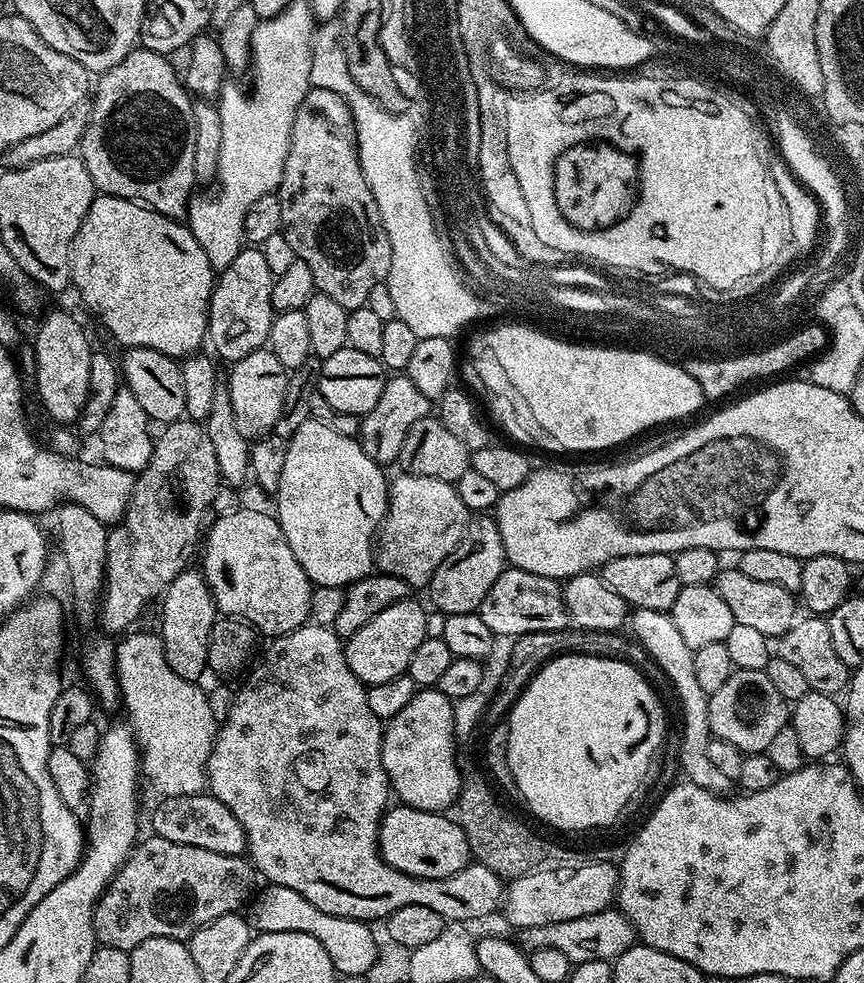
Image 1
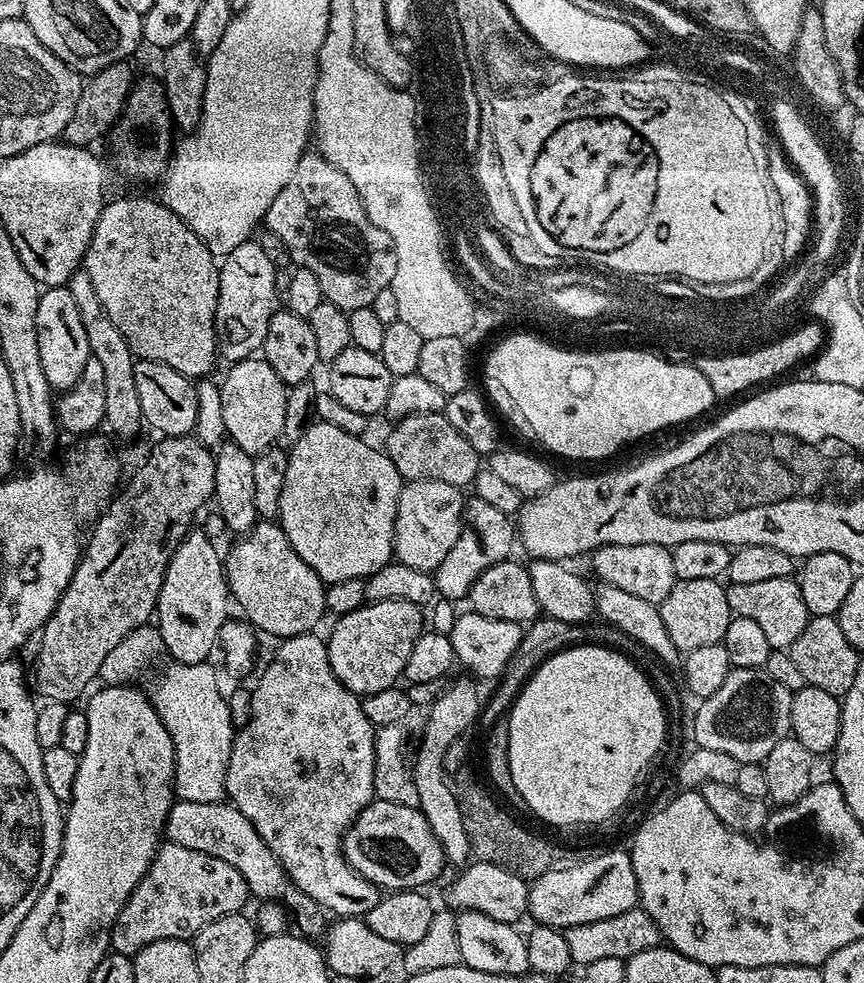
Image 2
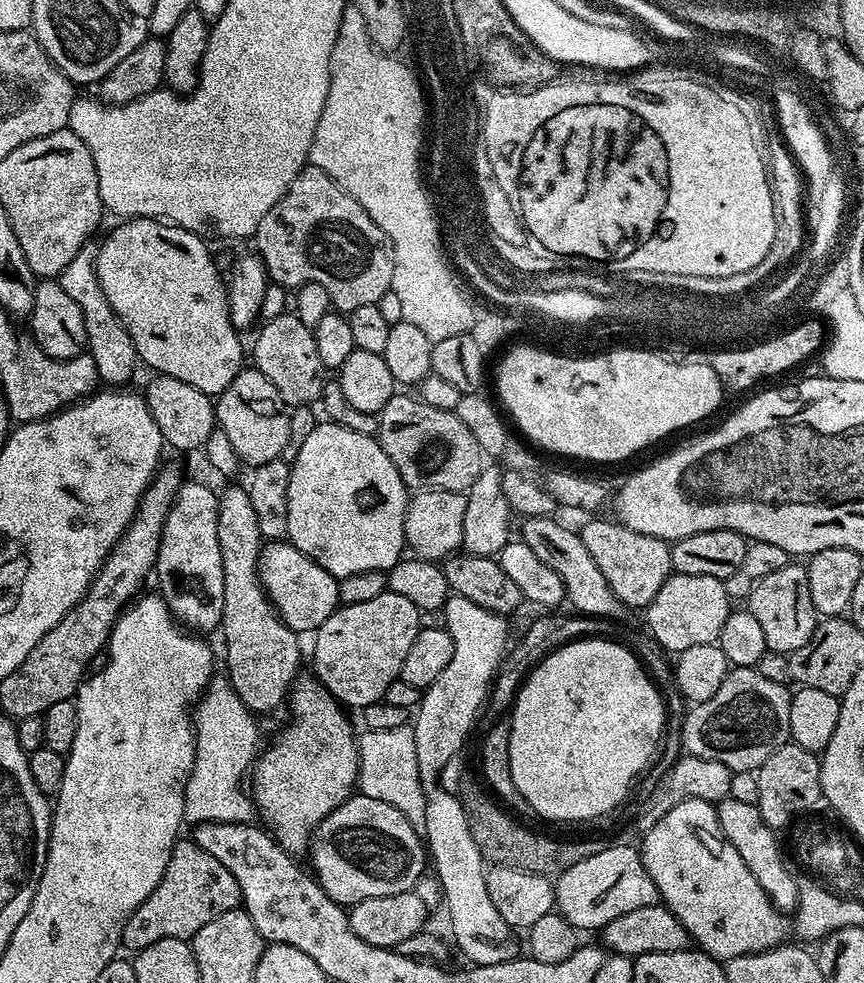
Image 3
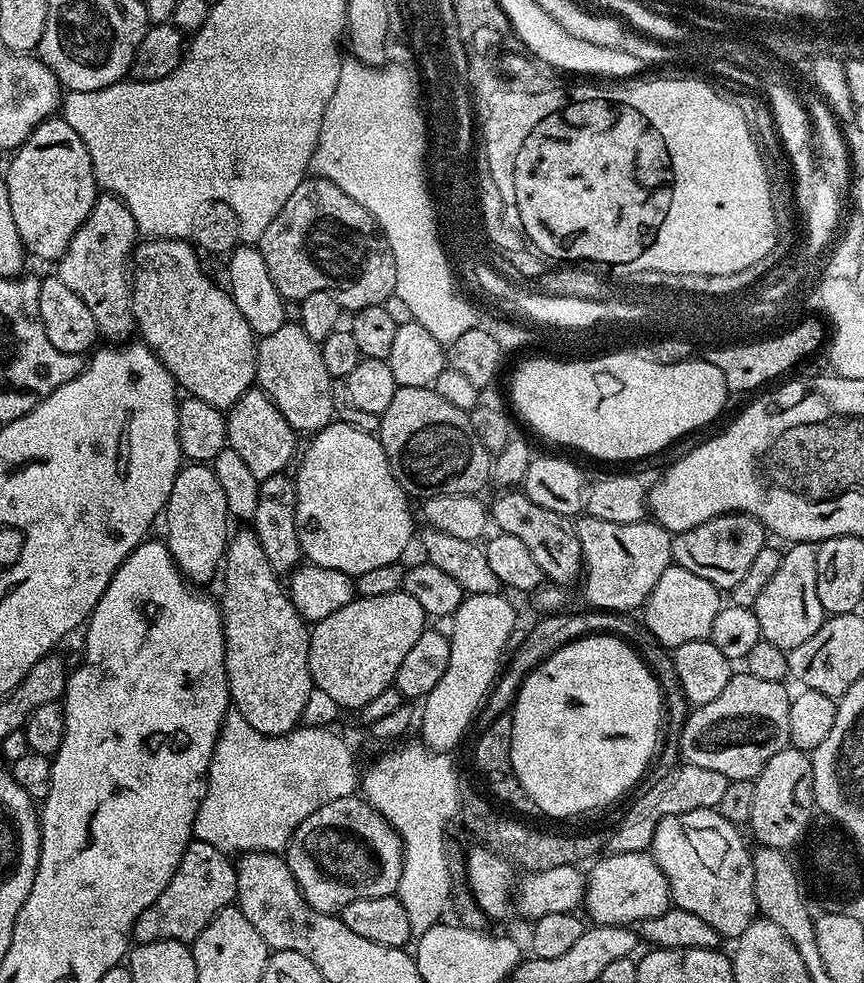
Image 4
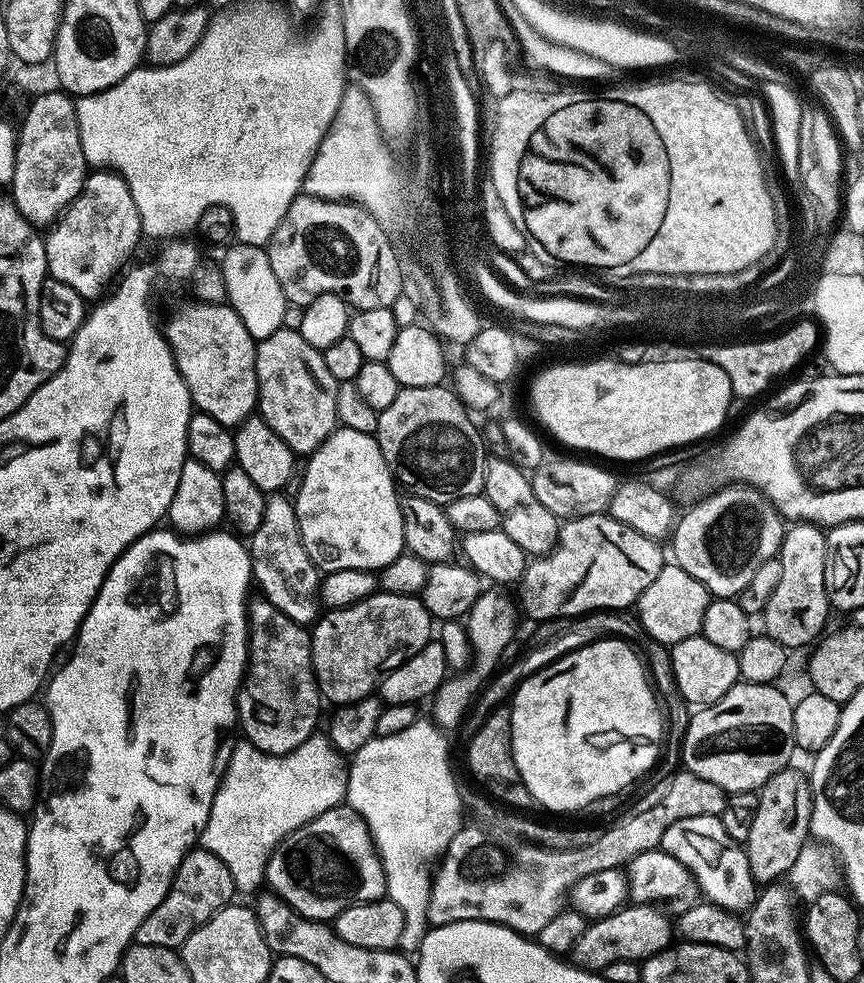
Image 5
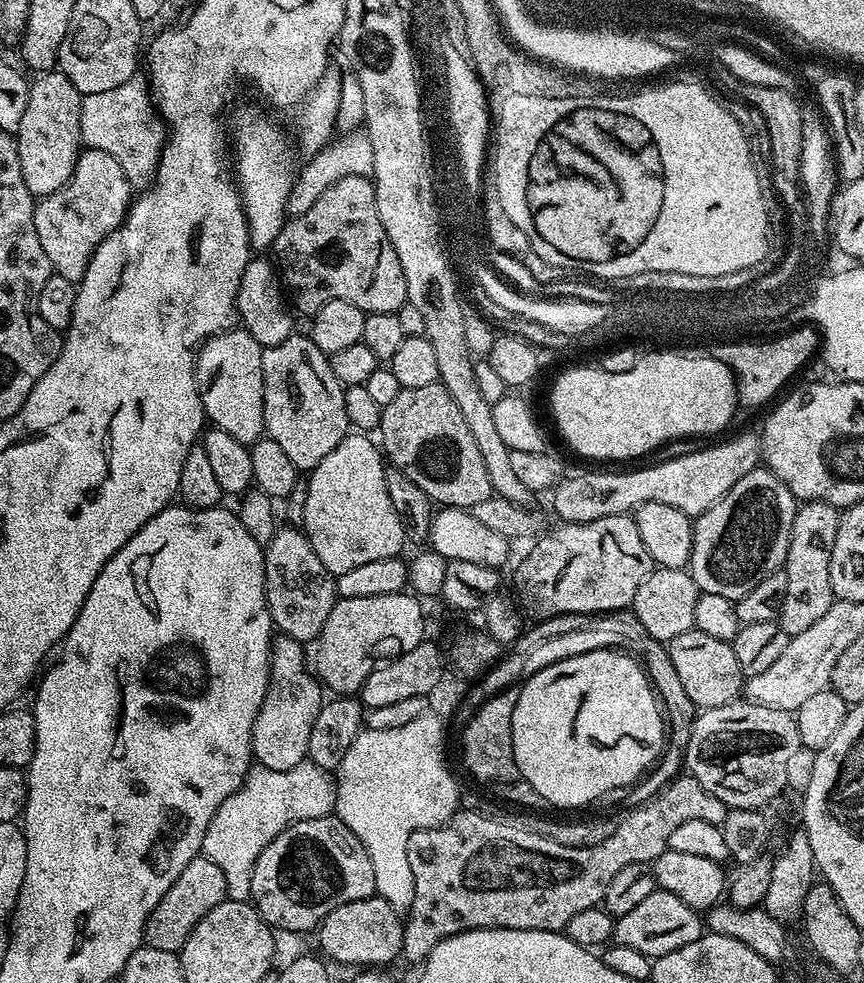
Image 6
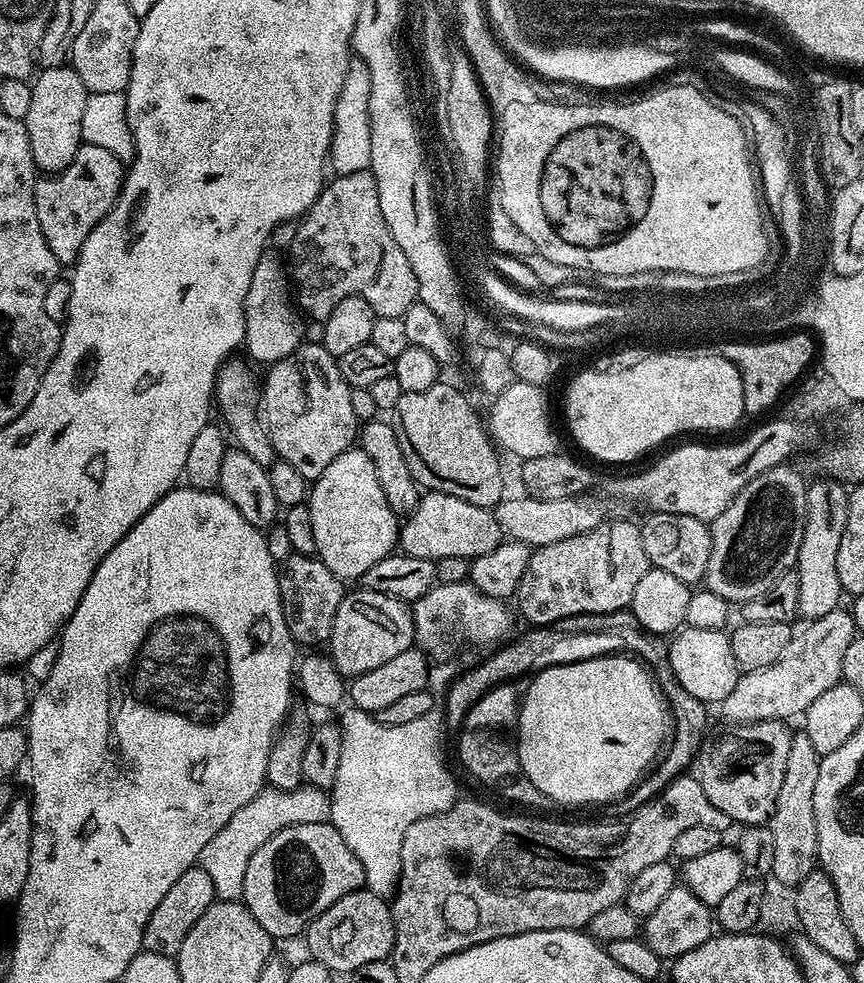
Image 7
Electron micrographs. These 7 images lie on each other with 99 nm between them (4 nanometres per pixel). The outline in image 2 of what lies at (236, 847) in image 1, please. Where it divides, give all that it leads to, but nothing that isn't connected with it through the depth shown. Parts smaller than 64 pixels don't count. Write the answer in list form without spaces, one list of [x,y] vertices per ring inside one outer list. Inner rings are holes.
[[[176,800],[168,811],[168,817],[164,823],[164,836],[169,844],[186,846],[186,850],[202,850],[202,854],[210,854],[210,858],[222,858],[222,862],[234,866],[234,870],[238,870],[238,874],[242,874],[242,878],[246,878],[249,893],[255,899],[257,896],[257,901],[282,902],[285,909],[290,913],[295,927],[296,924],[300,927],[297,928],[299,935],[305,938],[323,937],[326,931],[326,916],[320,905],[312,901],[306,894],[302,894],[302,890],[298,890],[298,886],[292,884],[292,879],[288,877],[286,870],[282,870],[278,858],[274,858],[270,846],[266,846],[266,842],[262,842],[262,834],[258,834],[258,830],[254,830],[250,818],[246,818],[246,814],[242,814],[230,802],[186,802],[185,800]]]

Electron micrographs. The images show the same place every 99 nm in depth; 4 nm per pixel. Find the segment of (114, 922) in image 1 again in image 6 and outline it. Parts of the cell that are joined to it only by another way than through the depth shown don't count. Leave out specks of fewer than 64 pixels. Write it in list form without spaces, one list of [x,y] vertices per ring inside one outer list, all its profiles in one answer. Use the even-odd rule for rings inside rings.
[[[202,854],[195,856],[186,866],[186,870],[182,870],[182,874],[174,878],[174,886],[170,886],[166,894],[162,894],[162,902],[154,906],[144,927],[144,944],[154,950],[179,953],[186,938],[190,938],[194,926],[198,926],[198,922],[202,922],[202,918],[206,918],[206,914],[214,910],[214,906],[221,904],[227,894],[226,876],[222,874],[222,870],[218,870],[218,866],[210,862],[210,858]]]

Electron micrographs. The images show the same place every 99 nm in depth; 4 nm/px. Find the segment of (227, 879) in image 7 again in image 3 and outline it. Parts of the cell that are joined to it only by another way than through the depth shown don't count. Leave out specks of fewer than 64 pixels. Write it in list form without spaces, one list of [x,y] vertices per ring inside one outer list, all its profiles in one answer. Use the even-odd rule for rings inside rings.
[[[213,675],[212,681],[204,690],[204,695],[196,701],[194,705],[194,727],[196,729],[196,753],[194,754],[194,766],[190,778],[186,782],[186,790],[184,791],[184,818],[189,825],[197,824],[247,824],[253,819],[254,805],[249,789],[246,787],[246,777],[249,775],[250,769],[253,767],[254,761],[261,751],[262,743],[260,744],[260,732],[256,729],[257,717],[249,712],[248,708],[242,702],[242,698],[238,698],[238,694],[232,688],[232,683],[228,681],[227,675]]]

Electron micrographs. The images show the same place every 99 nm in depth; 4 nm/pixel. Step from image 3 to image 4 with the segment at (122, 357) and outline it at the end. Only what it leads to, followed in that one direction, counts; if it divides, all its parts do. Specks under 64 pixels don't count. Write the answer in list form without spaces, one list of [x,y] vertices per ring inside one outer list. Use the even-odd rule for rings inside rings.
[[[100,194],[54,268],[56,277],[69,290],[74,290],[82,302],[86,302],[90,314],[94,314],[97,333],[103,339],[105,336],[108,342],[128,342],[134,336],[130,253],[137,243],[138,229],[134,214],[130,214],[117,196]]]

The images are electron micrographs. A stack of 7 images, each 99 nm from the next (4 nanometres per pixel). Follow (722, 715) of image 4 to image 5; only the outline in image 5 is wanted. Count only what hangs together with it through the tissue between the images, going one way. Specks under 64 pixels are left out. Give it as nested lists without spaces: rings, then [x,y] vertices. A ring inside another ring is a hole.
[[[738,682],[718,702],[703,705],[691,713],[688,729],[682,745],[682,764],[685,769],[698,778],[706,778],[706,782],[714,782],[723,792],[755,792],[759,793],[774,774],[789,767],[793,763],[792,752],[797,751],[794,738],[793,701],[788,700],[786,693],[776,684],[749,684]]]

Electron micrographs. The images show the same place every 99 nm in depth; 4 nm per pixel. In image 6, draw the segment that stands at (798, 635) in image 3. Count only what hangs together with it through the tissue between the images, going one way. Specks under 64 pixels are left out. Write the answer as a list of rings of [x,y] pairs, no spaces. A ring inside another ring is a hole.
[[[821,500],[801,503],[794,514],[794,526],[790,530],[790,550],[784,559],[782,571],[786,574],[786,602],[778,623],[791,638],[807,630],[826,610],[834,597],[830,586],[830,550],[834,550],[834,538],[838,535],[841,509]]]

